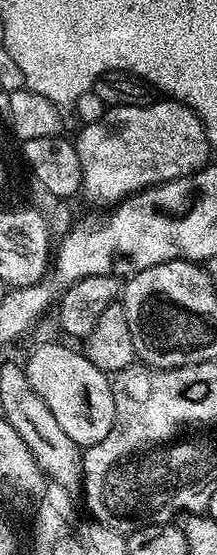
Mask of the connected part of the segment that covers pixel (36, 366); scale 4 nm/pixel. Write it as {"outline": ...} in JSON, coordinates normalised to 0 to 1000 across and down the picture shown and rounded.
{"outline":[[[180,620],[115,649],[134,695],[189,710],[189,724],[244,739],[244,753],[369,804],[442,800],[521,775],[530,733],[512,708],[512,685],[378,632],[341,634],[290,620]]]}

